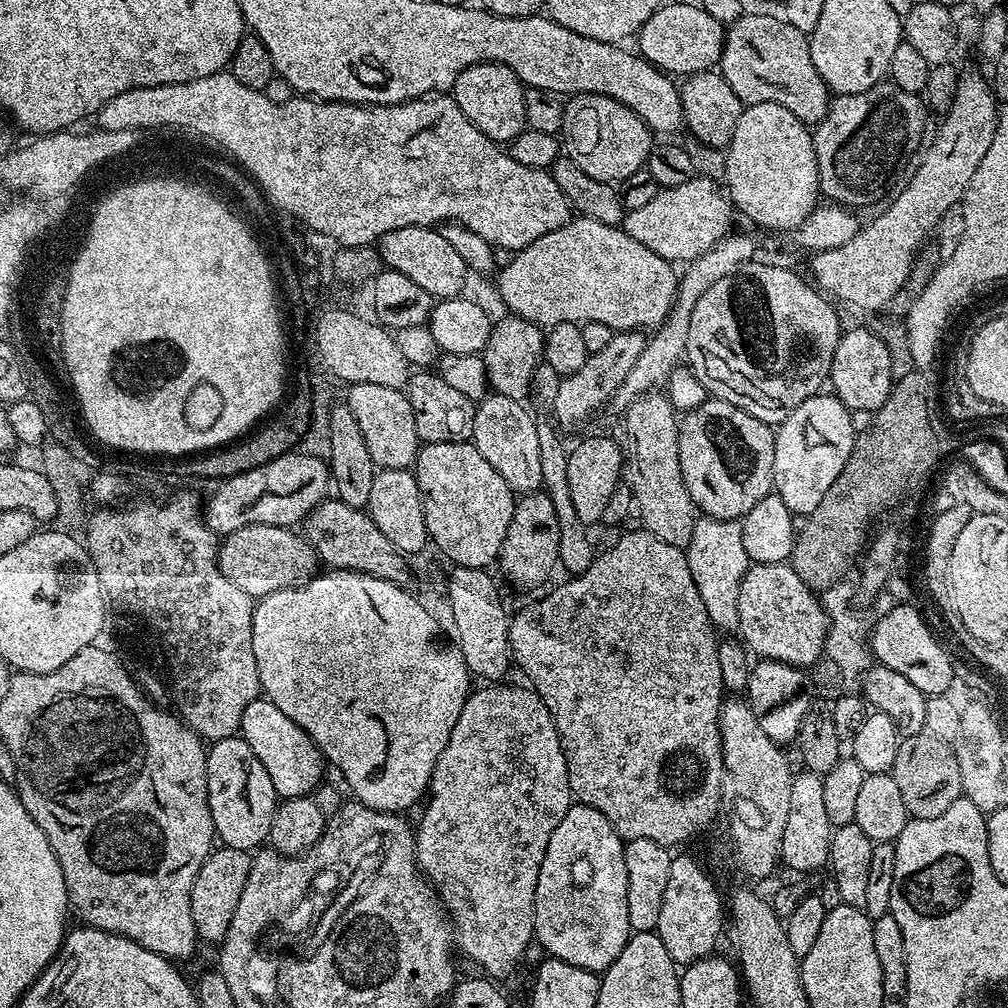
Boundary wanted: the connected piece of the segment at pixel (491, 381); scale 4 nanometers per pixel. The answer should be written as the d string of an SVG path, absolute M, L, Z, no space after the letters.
M504 314L492 325L492 333L482 353L484 365L488 371L488 386L495 395L527 401L528 391L532 388L532 379L536 376L536 367L541 367L544 359L545 329L531 324L521 316Z

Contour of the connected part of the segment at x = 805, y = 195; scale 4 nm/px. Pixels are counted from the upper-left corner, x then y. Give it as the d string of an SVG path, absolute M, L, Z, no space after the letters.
M774 102L747 105L741 111L734 126L732 141L726 149L726 170L723 179L728 180L726 195L739 215L741 212L742 215L749 216L760 228L773 228L774 231L784 234L791 233L793 228L806 222L806 218L821 199L816 146L809 125L794 118L794 114L786 110L786 106L778 106Z

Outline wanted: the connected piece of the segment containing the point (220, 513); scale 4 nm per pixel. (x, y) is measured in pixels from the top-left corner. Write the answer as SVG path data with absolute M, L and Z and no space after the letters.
M293 450L274 458L274 462L266 462L266 466L258 466L258 470L246 470L246 474L223 481L217 488L203 509L204 521L217 537L255 524L286 528L303 522L329 495L330 469L325 461Z

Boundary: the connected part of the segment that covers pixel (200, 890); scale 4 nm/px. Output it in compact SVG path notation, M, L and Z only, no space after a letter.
M227 846L217 847L206 858L206 862L202 862L202 870L198 870L198 878L194 878L194 886L190 890L190 918L194 918L194 930L201 941L209 940L216 946L227 934L246 886L251 864L252 856L249 853Z

